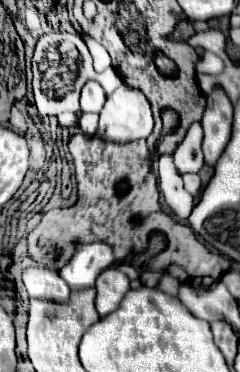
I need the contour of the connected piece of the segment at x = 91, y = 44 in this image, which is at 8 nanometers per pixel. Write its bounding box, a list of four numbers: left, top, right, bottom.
[84,35,112,73]

